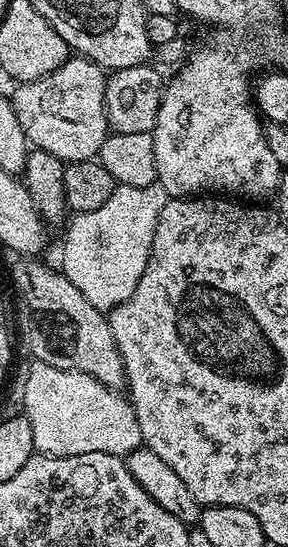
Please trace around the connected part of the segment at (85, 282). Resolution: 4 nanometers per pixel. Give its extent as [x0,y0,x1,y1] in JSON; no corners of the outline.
[64,183,169,313]

